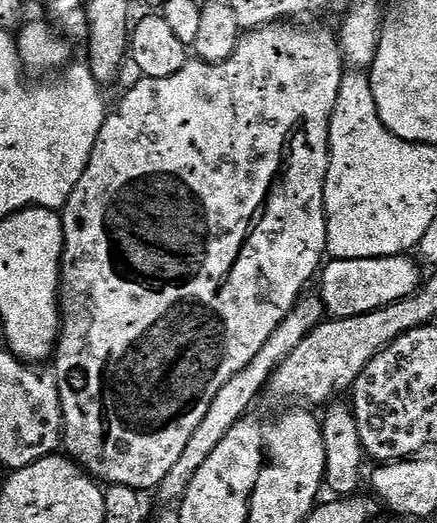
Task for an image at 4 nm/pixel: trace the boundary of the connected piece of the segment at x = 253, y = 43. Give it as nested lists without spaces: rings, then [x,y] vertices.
[[[275,24],[263,26],[261,30],[243,33],[236,44],[236,52],[228,60],[218,65],[208,64],[197,60],[187,60],[184,68],[176,72],[176,76],[167,78],[144,78],[125,91],[122,103],[111,109],[106,116],[106,123],[100,128],[100,136],[94,145],[90,163],[84,168],[84,176],[72,188],[72,196],[68,196],[62,215],[64,228],[64,252],[62,253],[62,276],[58,284],[58,305],[60,307],[60,329],[58,331],[58,345],[56,357],[53,359],[53,377],[58,384],[60,404],[62,405],[62,424],[64,427],[64,450],[71,454],[73,461],[93,476],[99,483],[110,486],[136,486],[139,488],[156,488],[172,472],[172,464],[184,456],[184,448],[188,448],[188,440],[199,428],[200,423],[208,414],[212,402],[220,394],[220,390],[238,375],[252,359],[268,344],[268,336],[276,332],[276,328],[292,312],[299,298],[307,293],[306,285],[315,281],[316,275],[324,265],[326,253],[326,209],[324,208],[324,184],[330,163],[330,117],[336,108],[336,96],[340,96],[340,84],[344,73],[344,59],[342,44],[337,33],[330,30],[301,30],[298,24]]]

